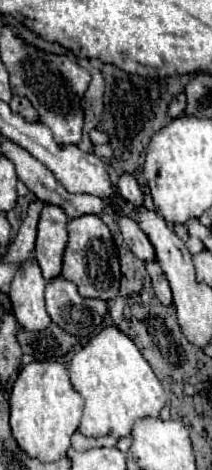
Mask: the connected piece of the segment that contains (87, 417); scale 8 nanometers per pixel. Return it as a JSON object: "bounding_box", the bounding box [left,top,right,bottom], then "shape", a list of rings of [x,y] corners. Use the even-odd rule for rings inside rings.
{"bounding_box":[69,326,167,436],"shape":[[[113,326],[101,330],[81,348],[81,352],[71,358],[69,376],[75,392],[79,392],[85,400],[83,418],[79,424],[79,432],[85,436],[129,436],[137,420],[157,418],[167,402],[161,382],[141,356],[139,348],[119,328]]]}

